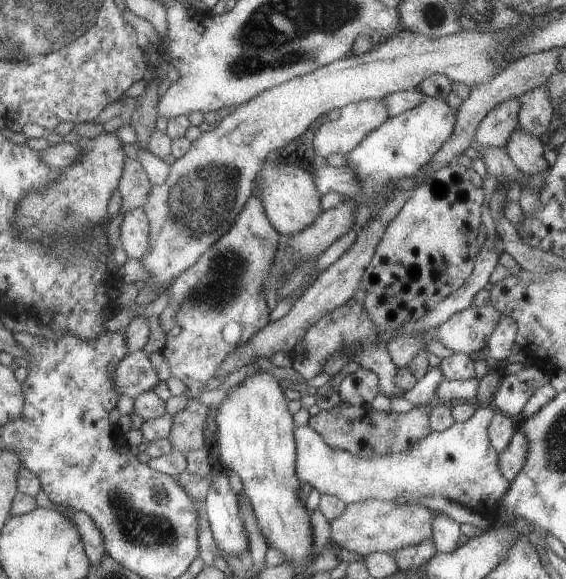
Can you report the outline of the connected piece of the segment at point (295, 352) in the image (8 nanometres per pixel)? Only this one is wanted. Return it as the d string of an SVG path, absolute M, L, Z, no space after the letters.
M353 298L349 299L345 305L327 311L321 319L317 319L317 323L306 329L291 351L292 368L307 380L323 371L323 361L327 361L331 353L353 353L351 360L357 363L359 368L368 369L377 375L381 394L388 398L400 397L402 391L393 381L396 367L385 347L386 343L379 339L377 334L378 331L371 323L370 316L365 313L364 307Z

